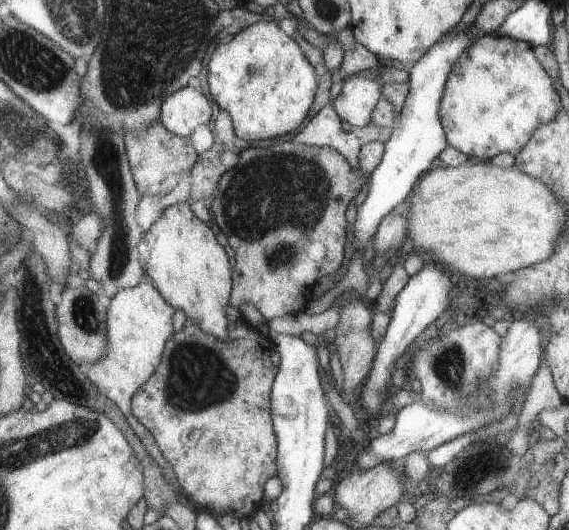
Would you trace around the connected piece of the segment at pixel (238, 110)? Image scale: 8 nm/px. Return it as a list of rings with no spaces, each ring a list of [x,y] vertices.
[[[264,22],[245,27],[230,41],[214,50],[208,63],[207,83],[216,105],[230,116],[235,136],[244,141],[272,139],[296,129],[306,117],[316,89],[314,69],[302,50],[274,23]]]

